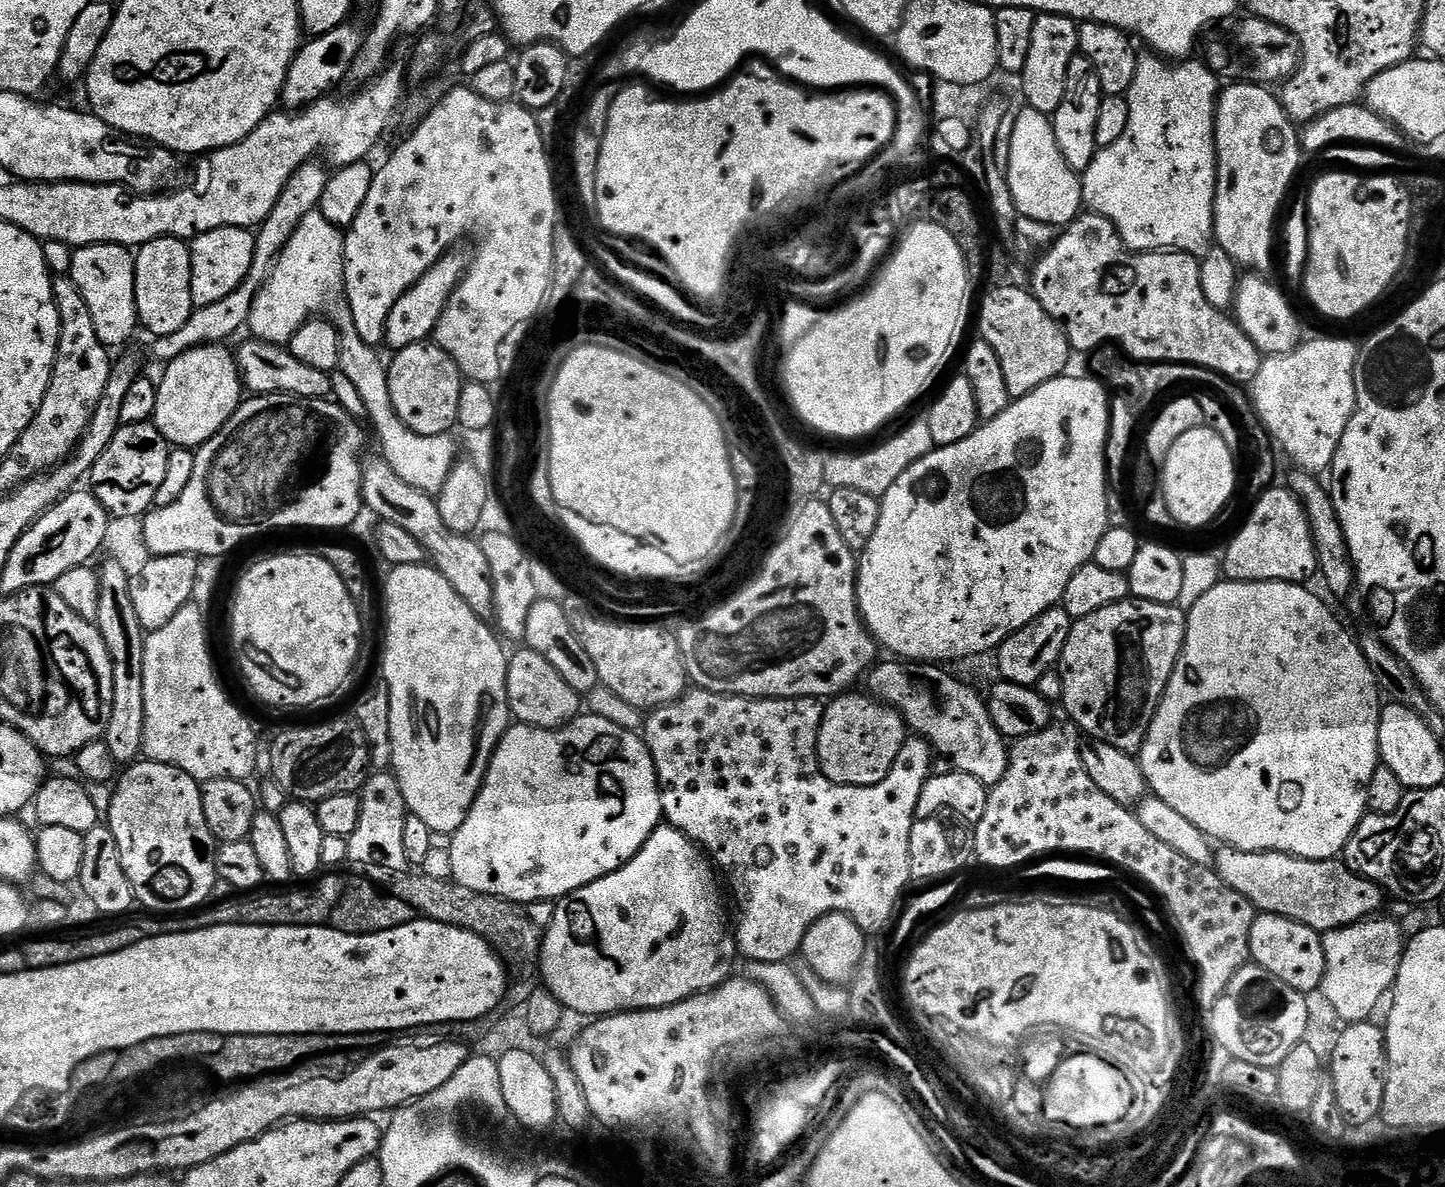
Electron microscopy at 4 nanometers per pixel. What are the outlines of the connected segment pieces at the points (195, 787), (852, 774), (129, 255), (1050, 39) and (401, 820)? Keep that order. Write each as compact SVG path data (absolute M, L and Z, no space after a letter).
M140 760L130 764L115 783L106 824L117 839L122 868L140 906L156 914L184 914L203 907L215 891L218 841L207 825L202 807L201 783L185 771L166 763Z
M840 694L827 701L824 717L820 723L820 729L818 730L818 742L816 743L816 756L820 759L820 773L826 778L830 778L830 782L834 782L835 784L845 784L846 786L874 786L878 782L882 782L882 778L886 778L886 774L890 774L890 770L898 758L898 750L902 750L902 746L906 739L906 725L903 716L901 716L896 709L888 707L887 704L873 698L871 695L848 695L852 694Z
M91 244L78 248L72 254L70 275L82 298L86 298L86 307L90 309L94 330L105 348L123 349L123 344L135 334L136 328L138 332L135 255L120 244Z
M1049 12L1037 15L1034 35L1030 38L1030 54L1026 57L1026 66L1019 73L1022 100L1027 107L1050 118L1058 110L1058 106L1062 106L1062 97L1066 94L1066 70L1070 70L1070 62L1080 50L1079 33L1077 21L1068 16Z
M380 770L369 775L359 793L360 817L354 834L348 837L348 859L357 866L386 866L386 870L405 871L409 867L404 849L406 818L409 816L408 803L402 794L402 786L395 775Z

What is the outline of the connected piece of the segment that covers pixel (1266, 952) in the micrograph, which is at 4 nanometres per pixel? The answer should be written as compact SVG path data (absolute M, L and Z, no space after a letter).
M1274 913L1257 915L1254 926L1250 926L1250 960L1262 970L1270 970L1286 986L1294 986L1294 990L1305 994L1319 993L1324 983L1326 954L1321 933L1288 917Z

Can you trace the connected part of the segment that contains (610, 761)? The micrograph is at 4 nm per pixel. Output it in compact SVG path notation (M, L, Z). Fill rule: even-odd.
M581 714L563 728L531 728L529 724L513 723L505 732L500 744L488 764L488 772L484 775L484 784L472 803L472 809L466 814L466 822L458 831L451 833L450 860L453 863L451 879L475 892L501 896L513 900L515 904L529 905L536 900L559 901L561 896L568 896L574 890L602 878L606 874L616 872L627 860L633 860L640 853L640 847L650 838L650 834L661 827L664 807L660 801L660 779L656 776L654 758L644 744L643 735L622 730L622 726L614 726L614 722L606 722L606 718L598 718L591 714Z

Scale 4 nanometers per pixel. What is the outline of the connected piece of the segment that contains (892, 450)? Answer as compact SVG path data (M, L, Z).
M926 420L914 422L900 434L870 452L856 456L827 455L824 461L825 485L831 489L860 490L879 498L890 490L899 475L904 474L914 462L920 461L926 454L932 452L935 446L928 422Z

